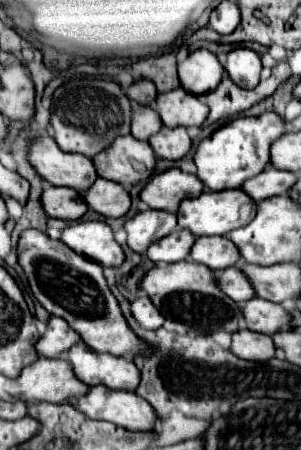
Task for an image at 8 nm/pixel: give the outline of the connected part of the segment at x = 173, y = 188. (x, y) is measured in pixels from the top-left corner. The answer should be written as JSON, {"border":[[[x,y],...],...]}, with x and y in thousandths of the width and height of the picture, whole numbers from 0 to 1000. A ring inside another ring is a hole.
{"border":[[[561,373],[515,387],[468,422],[468,444],[495,462],[528,462],[555,471],[588,471],[601,444],[648,440],[674,427],[674,404],[648,387],[621,387],[595,373]]]}

